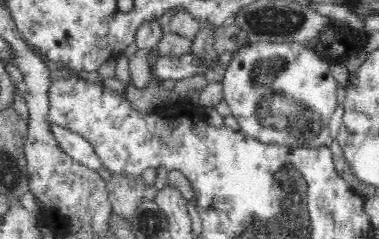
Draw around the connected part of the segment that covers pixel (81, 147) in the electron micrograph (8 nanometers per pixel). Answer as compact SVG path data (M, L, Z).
M52 124L51 130L65 153L81 164L90 167L94 172L103 168L101 158L95 152L93 144L89 143L81 134L59 127L57 124Z

